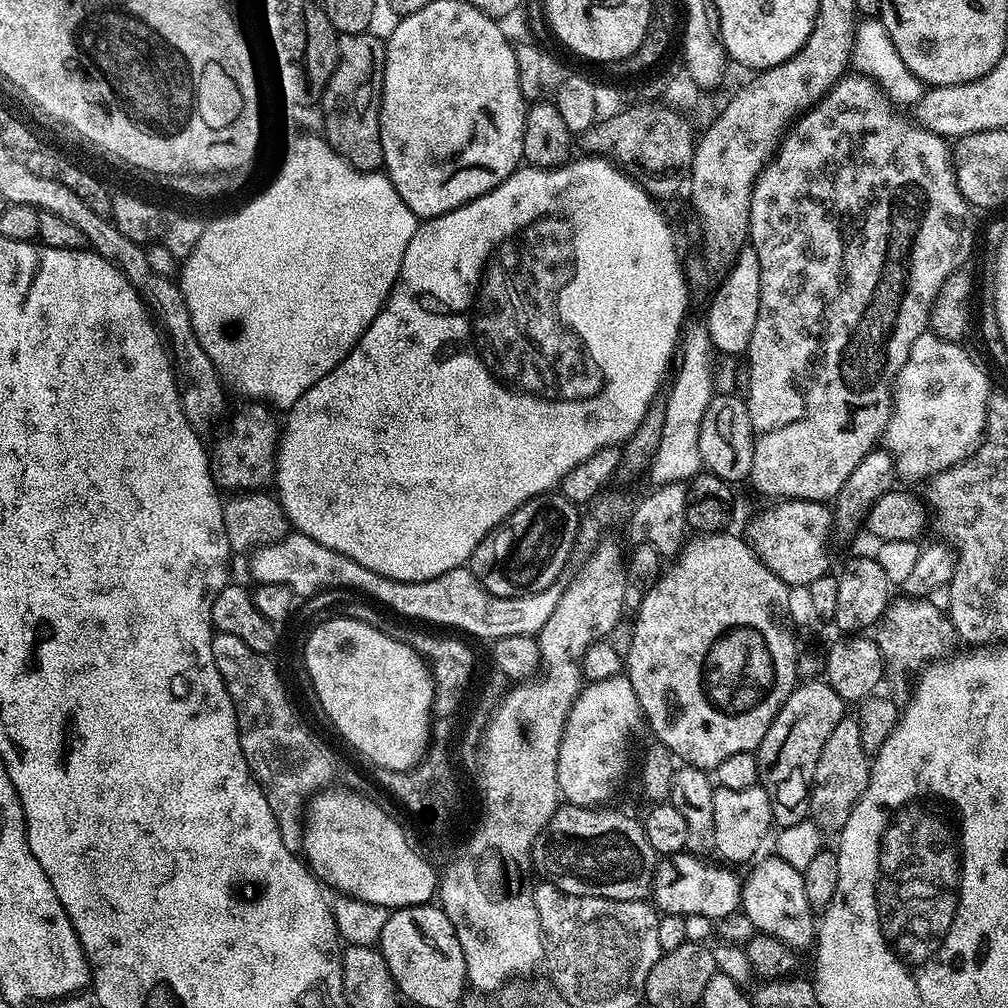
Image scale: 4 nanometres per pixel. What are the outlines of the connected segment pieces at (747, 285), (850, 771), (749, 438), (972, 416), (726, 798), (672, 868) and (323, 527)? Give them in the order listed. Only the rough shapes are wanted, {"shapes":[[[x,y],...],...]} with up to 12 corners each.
{"shapes":[[[750,242],[704,317],[715,351],[748,351],[761,302],[761,267]],[[856,716],[834,726],[814,770],[810,818],[838,834],[868,789]],[[713,395],[698,430],[701,465],[733,486],[756,441],[745,397]],[[929,330],[892,389],[883,447],[904,480],[967,460],[988,376]],[[759,786],[717,787],[715,855],[732,866],[759,861],[774,832]],[[685,850],[663,857],[651,899],[713,922],[741,907],[741,877]],[[603,158],[425,219],[289,525],[467,565],[627,442],[688,286]]]}

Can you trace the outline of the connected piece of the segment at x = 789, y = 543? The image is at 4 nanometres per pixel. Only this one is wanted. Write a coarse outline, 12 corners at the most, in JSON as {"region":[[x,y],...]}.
{"region":[[781,499],[748,524],[752,553],[789,589],[828,568],[834,512]]}

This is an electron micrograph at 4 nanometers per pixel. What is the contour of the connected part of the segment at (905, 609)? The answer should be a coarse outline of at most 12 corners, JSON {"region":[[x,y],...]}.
{"region":[[904,594],[874,639],[897,702],[958,644],[947,611]]}

